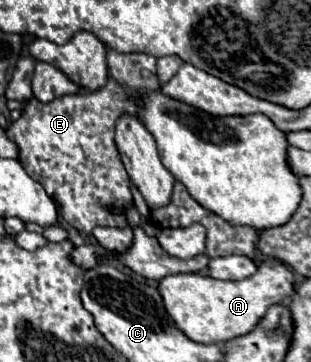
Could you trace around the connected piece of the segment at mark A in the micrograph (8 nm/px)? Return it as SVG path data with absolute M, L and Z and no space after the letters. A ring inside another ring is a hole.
M262 261L258 271L242 281L220 281L200 273L170 275L158 283L166 313L174 325L196 343L224 343L238 335L250 333L264 317L266 309L284 303L294 293L294 275L280 261Z

